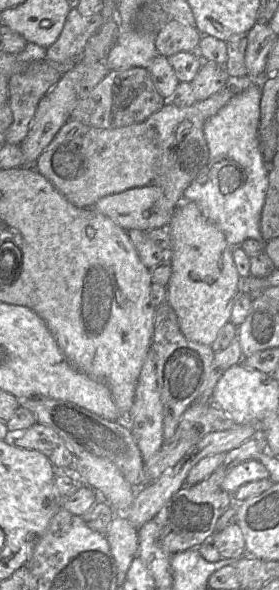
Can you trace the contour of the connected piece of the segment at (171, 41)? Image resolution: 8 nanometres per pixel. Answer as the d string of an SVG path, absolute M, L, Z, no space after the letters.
M169 18L157 32L155 46L159 55L168 58L179 52L196 52L201 37L195 26Z

